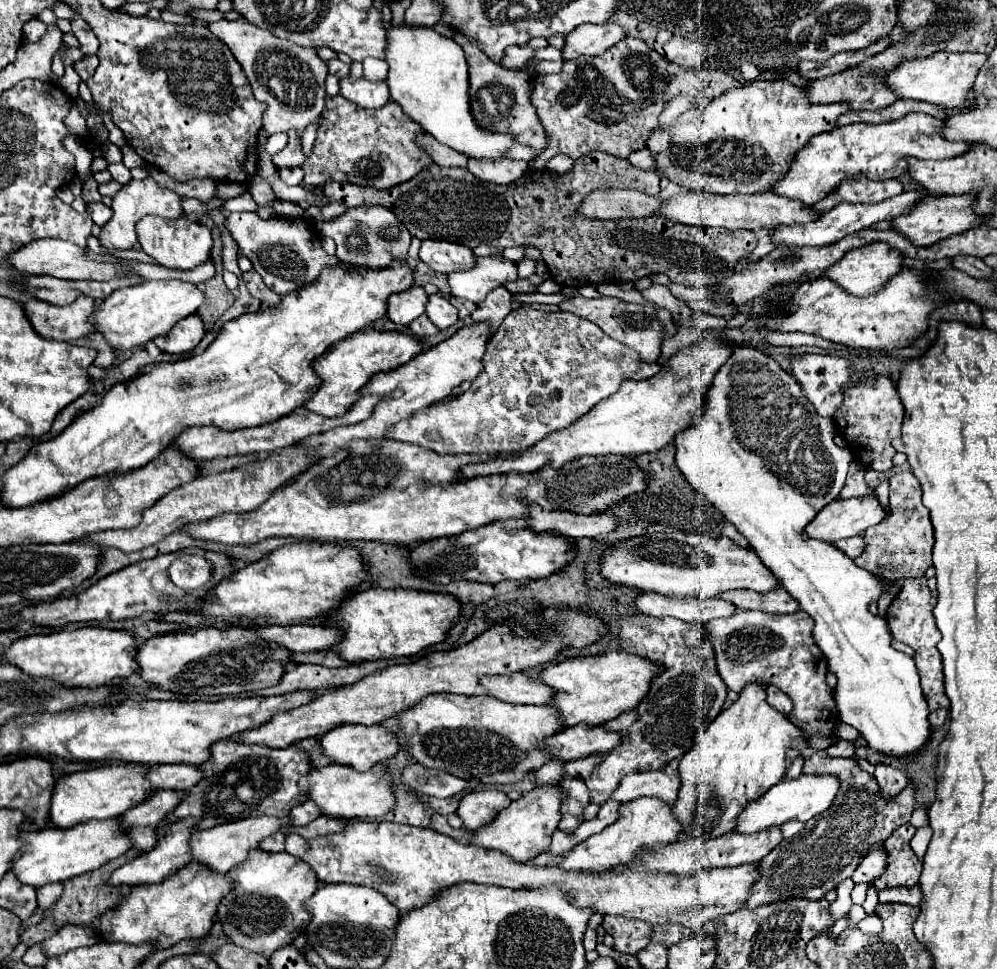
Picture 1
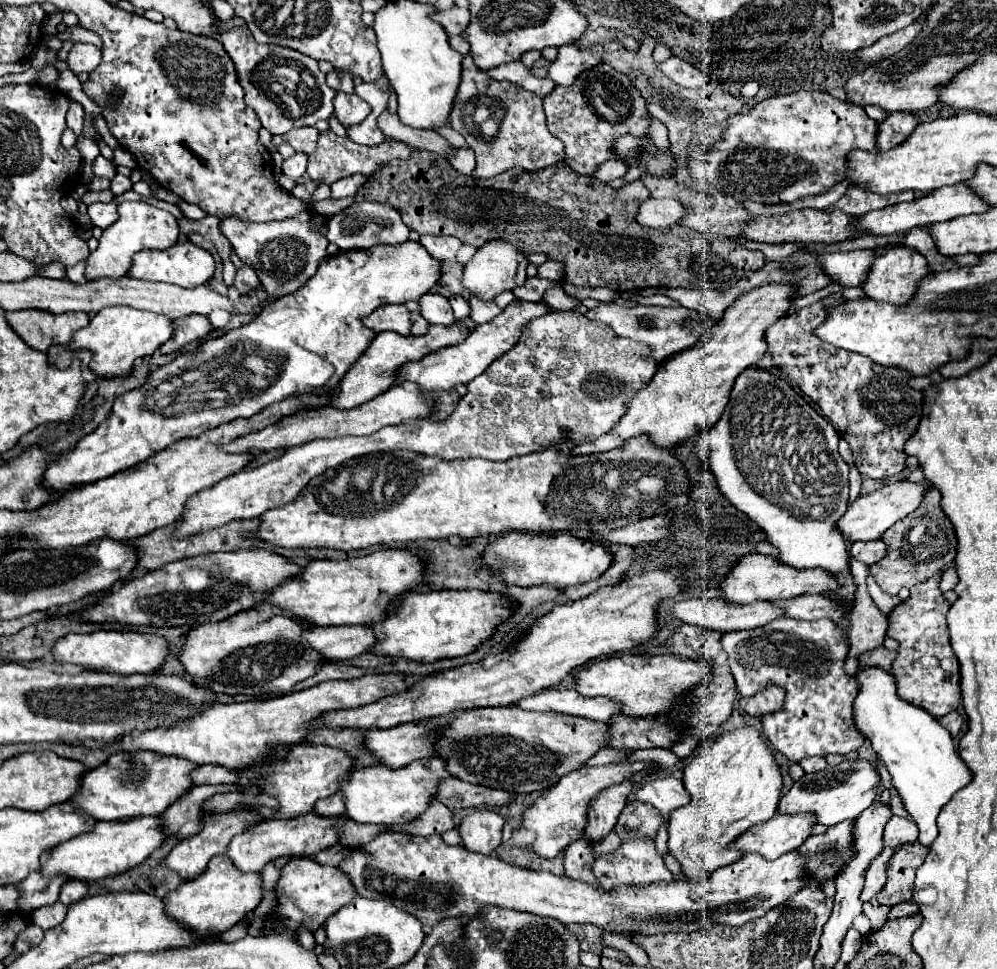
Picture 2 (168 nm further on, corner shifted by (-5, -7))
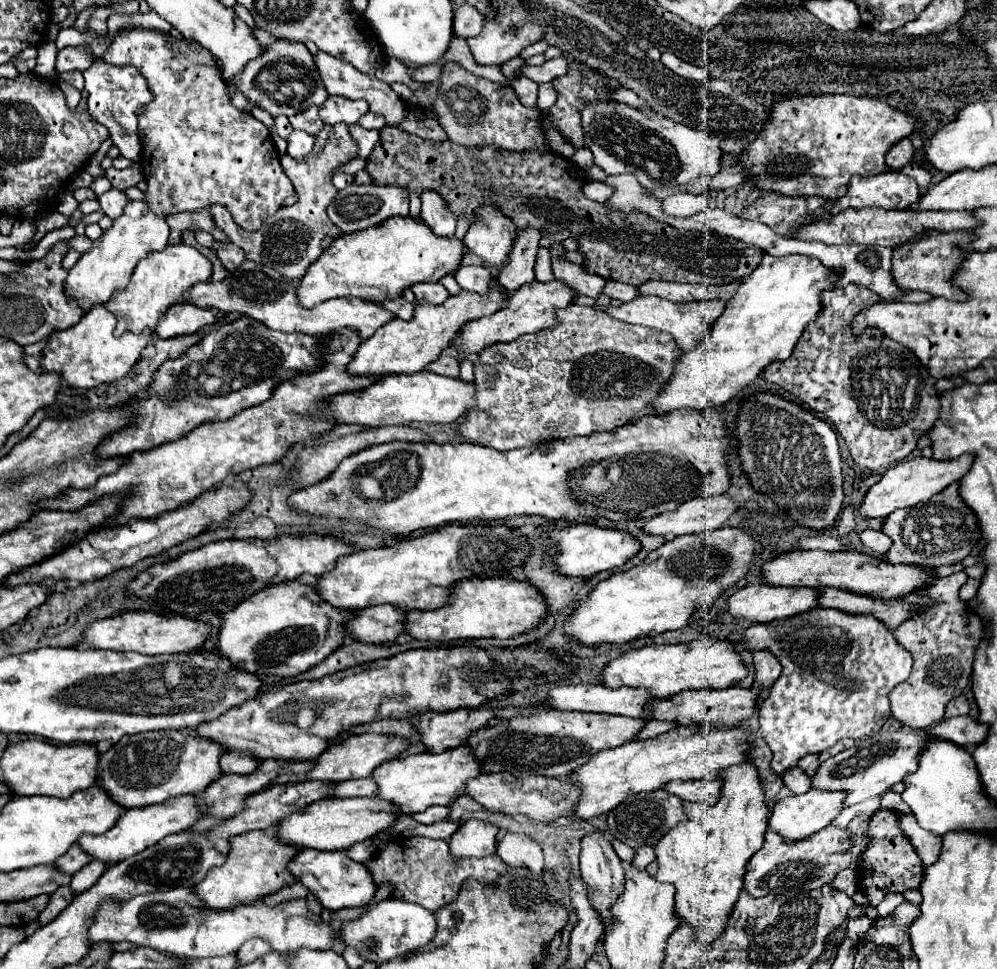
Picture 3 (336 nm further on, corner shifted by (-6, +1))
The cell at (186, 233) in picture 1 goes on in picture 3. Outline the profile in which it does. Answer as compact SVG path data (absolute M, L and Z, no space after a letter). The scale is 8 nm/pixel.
M167 245L159 253L151 253L149 257L141 259L131 275L129 285L119 291L113 301L107 303L107 309L115 313L117 317L117 327L115 327L115 337L123 335L125 331L131 333L143 333L151 331L155 333L157 323L163 319L163 313L177 303L191 285L199 281L209 281L211 279L211 263L193 247L189 245Z

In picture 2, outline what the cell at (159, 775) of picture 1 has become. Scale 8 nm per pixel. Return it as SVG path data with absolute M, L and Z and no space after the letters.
M200 765L192 773L194 785L220 785L220 783L236 783L236 773L218 765Z

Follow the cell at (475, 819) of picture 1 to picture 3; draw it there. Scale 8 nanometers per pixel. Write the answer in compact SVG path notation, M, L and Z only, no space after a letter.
M471 819L463 823L453 837L449 839L449 851L455 859L467 857L487 857L497 851L497 827L479 819Z

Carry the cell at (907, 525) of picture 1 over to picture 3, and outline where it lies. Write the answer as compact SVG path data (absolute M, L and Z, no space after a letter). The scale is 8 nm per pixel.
M959 483L949 485L947 489L943 489L941 493L937 493L927 503L915 509L903 509L891 513L885 519L883 533L893 539L893 547L885 555L885 561L935 565L935 567L961 563L981 541L979 521L975 513L971 513L971 509L965 507L965 501L959 497Z

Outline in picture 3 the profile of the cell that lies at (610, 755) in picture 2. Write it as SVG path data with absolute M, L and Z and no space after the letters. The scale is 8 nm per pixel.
M647 721L643 731L637 735L637 739L653 739L661 733L667 733L671 729L671 721Z

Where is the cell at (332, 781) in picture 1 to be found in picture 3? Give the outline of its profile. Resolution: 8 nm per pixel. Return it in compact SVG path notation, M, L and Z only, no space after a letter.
M461 745L457 749L449 749L443 753L421 753L409 755L405 759L393 759L379 765L373 771L373 779L379 787L379 797L395 803L403 813L425 811L433 805L451 805L455 797L465 793L465 785L469 779L481 773L481 761L475 759L469 745Z

